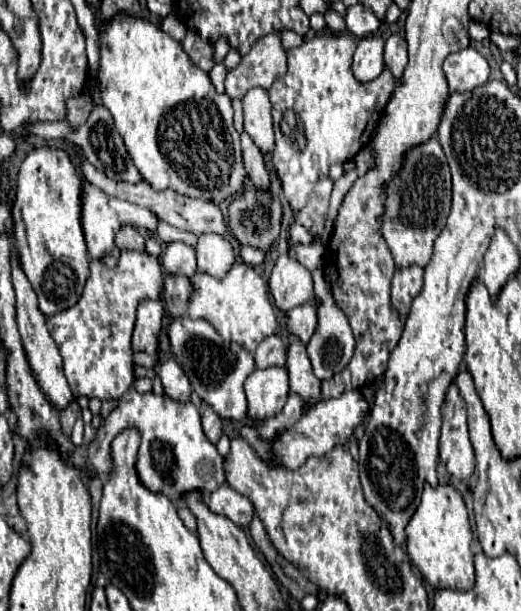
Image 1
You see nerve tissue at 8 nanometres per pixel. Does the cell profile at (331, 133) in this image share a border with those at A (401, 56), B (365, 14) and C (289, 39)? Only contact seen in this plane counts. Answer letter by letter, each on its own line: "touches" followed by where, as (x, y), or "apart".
A: touches (391, 74)
B: touches (351, 34)
C: touches (296, 46)

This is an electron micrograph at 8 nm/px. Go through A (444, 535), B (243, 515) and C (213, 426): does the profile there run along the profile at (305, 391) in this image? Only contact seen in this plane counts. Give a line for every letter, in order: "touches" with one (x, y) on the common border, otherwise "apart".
A: apart
B: apart
C: apart

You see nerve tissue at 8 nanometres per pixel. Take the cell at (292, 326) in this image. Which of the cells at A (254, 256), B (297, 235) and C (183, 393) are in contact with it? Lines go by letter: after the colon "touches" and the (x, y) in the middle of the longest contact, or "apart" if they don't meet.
A: apart
B: apart
C: apart

